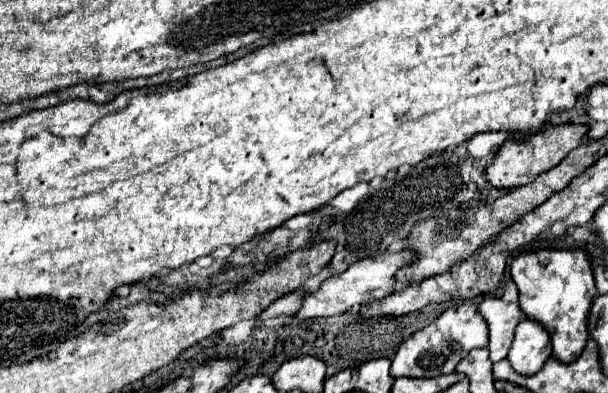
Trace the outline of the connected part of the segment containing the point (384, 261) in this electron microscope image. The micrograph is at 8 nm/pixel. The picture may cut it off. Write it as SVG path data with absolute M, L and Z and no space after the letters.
M411 249L399 251L399 253L379 253L375 257L367 257L357 261L355 265L351 265L345 273L329 277L321 283L319 291L313 295L307 295L303 301L303 307L297 311L297 319L313 319L313 317L333 317L333 315L341 315L347 313L351 309L357 309L359 305L371 303L375 299L383 299L389 297L391 293L395 293L395 273L407 265L413 265L417 253Z

